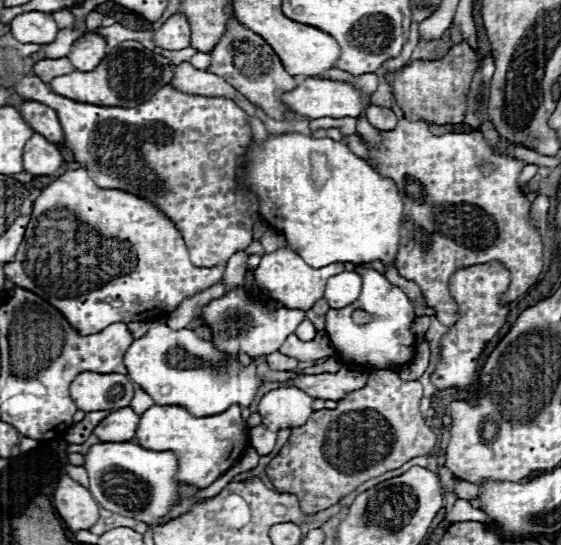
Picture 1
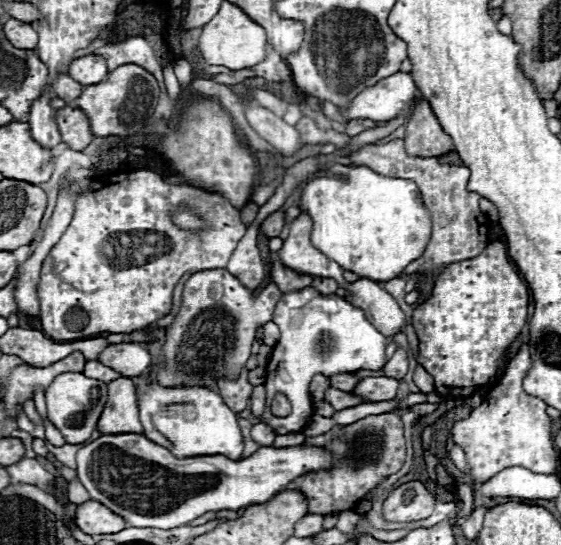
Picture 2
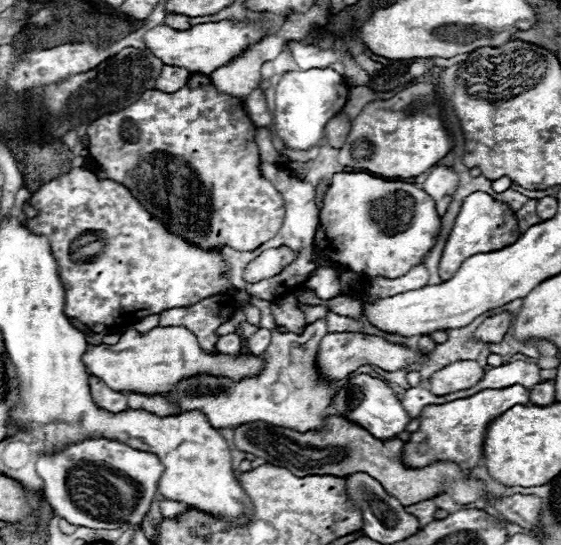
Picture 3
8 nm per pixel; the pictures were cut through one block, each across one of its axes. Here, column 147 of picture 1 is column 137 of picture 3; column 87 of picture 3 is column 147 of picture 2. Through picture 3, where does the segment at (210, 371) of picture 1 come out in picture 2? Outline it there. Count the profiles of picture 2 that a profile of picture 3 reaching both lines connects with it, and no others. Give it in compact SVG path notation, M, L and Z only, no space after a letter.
M112 344L100 352L98 362L120 372L126 378L134 378L148 372L152 356L140 344Z

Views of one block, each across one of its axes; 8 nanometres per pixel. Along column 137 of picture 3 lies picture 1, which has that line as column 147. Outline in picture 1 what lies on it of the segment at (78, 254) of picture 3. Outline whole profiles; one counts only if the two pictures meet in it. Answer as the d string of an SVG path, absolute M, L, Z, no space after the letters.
M84 168L64 172L42 190L34 202L32 220L18 254L12 262L4 264L8 280L50 302L80 336L100 332L114 322L152 322L160 314L170 314L182 300L192 298L222 280L224 270L226 262L212 268L192 266L182 234L168 216L146 198L124 190L96 186Z

